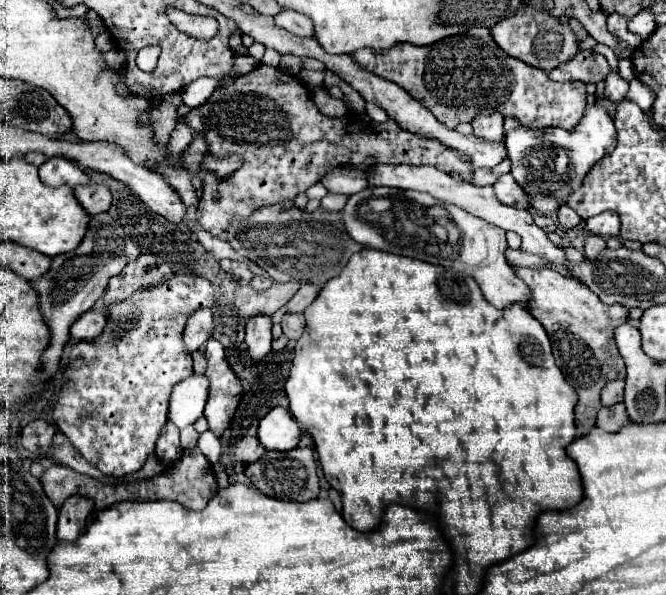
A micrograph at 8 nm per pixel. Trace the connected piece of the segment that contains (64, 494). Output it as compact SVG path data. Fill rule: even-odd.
M51 465L43 473L41 483L43 483L47 497L57 509L65 503L67 497L75 493L95 499L95 511L109 507L109 485L107 483L91 479L89 475L77 473L65 465Z

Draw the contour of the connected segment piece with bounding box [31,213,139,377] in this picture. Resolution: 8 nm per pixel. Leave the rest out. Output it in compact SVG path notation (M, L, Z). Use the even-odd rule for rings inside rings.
M101 213L101 215L91 217L85 239L79 243L75 251L53 257L51 269L45 275L31 281L33 289L39 293L39 309L51 329L51 345L43 353L43 359L41 359L43 373L47 377L53 377L59 369L59 359L69 339L69 329L75 317L91 309L97 303L97 299L103 295L107 281L115 273L121 273L121 269L127 263L131 263L137 255L139 255L139 247L131 239L119 235L115 221L107 213Z

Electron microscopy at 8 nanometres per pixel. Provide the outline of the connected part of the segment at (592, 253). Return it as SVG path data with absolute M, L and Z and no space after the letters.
M589 235L585 237L585 245L583 245L583 255L587 259L595 259L603 249L605 249L605 239L601 235Z

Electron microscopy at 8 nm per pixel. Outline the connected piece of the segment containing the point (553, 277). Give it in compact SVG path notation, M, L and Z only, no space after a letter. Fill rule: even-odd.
M515 267L515 273L533 291L533 299L527 311L545 327L553 343L553 355L557 367L563 371L565 379L573 385L573 389L579 395L579 403L575 407L575 425L577 425L577 437L583 437L595 427L595 417L597 411L601 409L599 393L603 385L615 377L625 379L625 363L615 345L613 331L617 329L617 325L629 319L629 309L623 305L603 303L583 283L571 277L563 277L553 269ZM617 363L619 363L619 371L617 371Z

